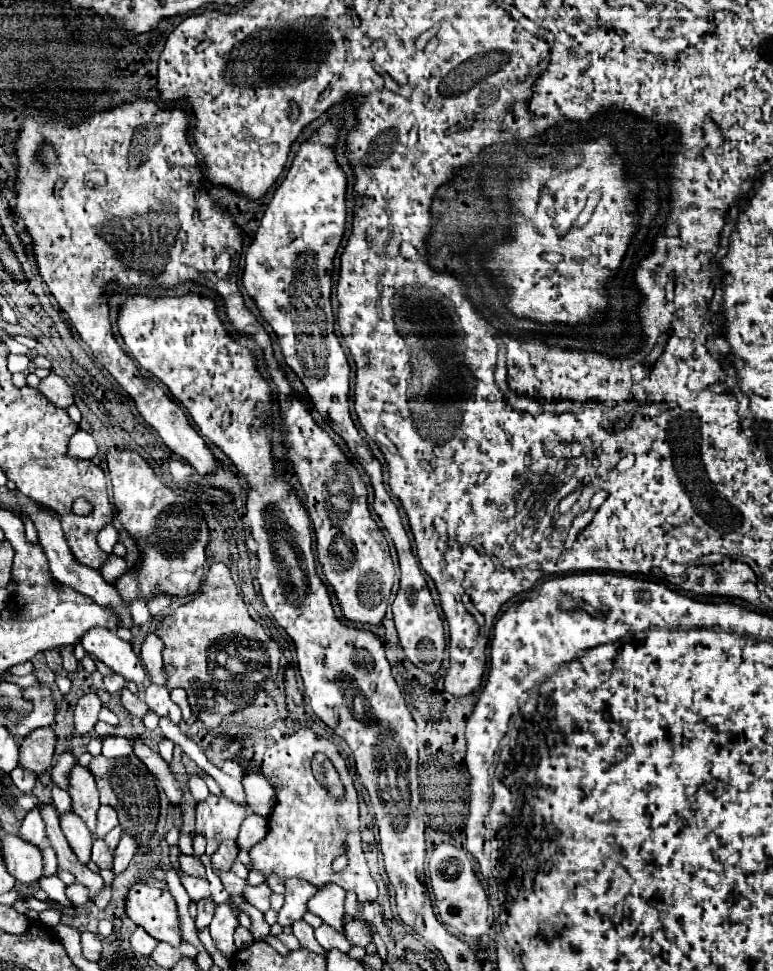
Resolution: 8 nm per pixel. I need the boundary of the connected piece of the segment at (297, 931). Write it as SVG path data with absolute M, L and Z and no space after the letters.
M300 919L296 925L292 925L292 929L294 929L294 935L298 937L298 941L302 943L302 947L306 947L306 949L310 949L310 951L314 951L314 953L326 955L326 951L320 947L320 943L318 943L316 937L314 937L314 929L312 929L306 921Z

